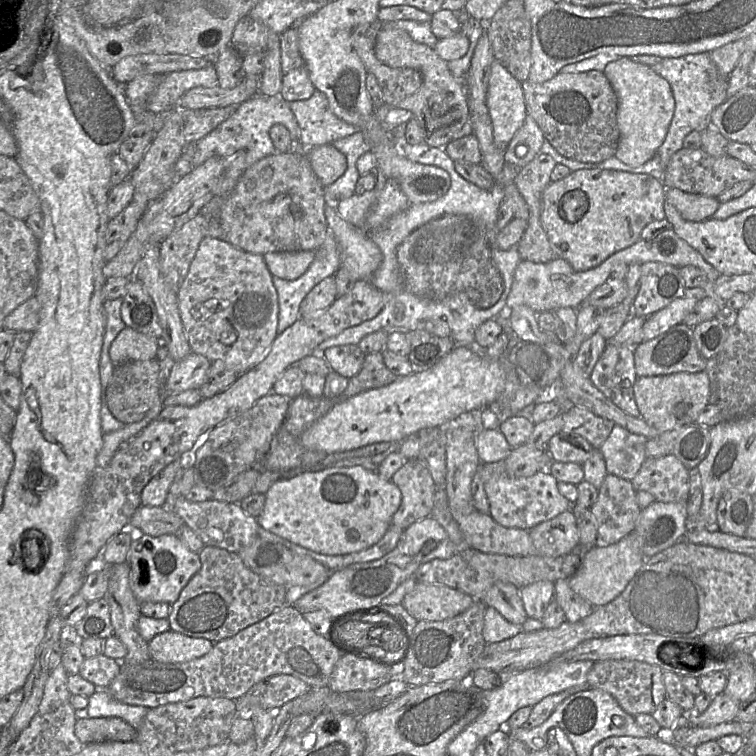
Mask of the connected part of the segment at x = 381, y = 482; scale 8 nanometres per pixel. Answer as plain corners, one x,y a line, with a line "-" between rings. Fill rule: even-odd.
339,467
328,468
321,471
304,472
293,478
279,479
271,485
266,492
265,505
262,513
256,518
257,524
268,532
271,532
281,538
284,538
294,544
304,547
308,550
314,551
319,554
329,556
343,556
355,552
359,552
370,548
376,544
388,531
392,523
392,518
398,510
402,494
399,488
389,480
382,479
377,472
369,471
362,467

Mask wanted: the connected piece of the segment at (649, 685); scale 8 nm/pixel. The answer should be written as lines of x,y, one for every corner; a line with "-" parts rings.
602,660
595,662
587,674
590,688
609,693
620,707
631,716
652,714
667,699
662,680
663,671
656,665
631,660

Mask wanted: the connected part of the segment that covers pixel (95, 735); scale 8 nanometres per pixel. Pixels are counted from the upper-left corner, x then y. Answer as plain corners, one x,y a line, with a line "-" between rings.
80,718
75,723
75,735
84,745
106,741
136,740
136,729
121,718

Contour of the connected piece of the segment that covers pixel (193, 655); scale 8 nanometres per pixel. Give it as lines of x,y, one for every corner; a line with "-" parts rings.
172,630
154,636
148,642
150,658
163,663
182,663
200,658
213,647
206,638
194,638

